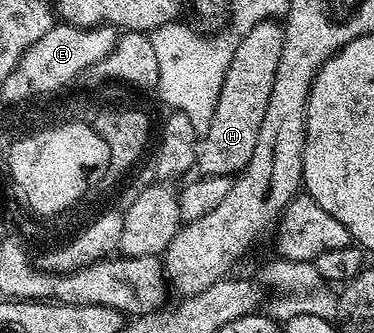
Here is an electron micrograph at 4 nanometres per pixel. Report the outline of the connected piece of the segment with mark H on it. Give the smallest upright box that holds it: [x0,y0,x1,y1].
[196,20,283,178]

